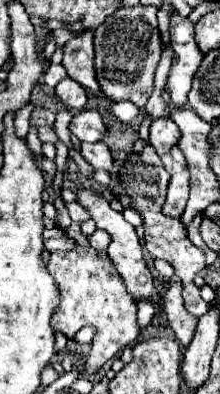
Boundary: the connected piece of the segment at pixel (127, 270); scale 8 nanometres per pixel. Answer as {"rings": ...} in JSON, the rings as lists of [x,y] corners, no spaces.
{"rings":[[[81,187],[77,189],[77,199],[75,199],[83,209],[89,211],[91,219],[97,223],[99,229],[105,229],[109,235],[111,235],[111,243],[107,247],[107,255],[111,257],[117,273],[123,277],[123,283],[127,287],[127,293],[131,293],[133,301],[151,301],[151,295],[153,295],[153,275],[151,271],[147,269],[145,265],[145,259],[143,259],[143,249],[141,249],[141,243],[139,243],[139,237],[135,233],[135,227],[129,225],[121,213],[113,211],[109,201],[105,197],[101,197],[99,193],[95,193],[93,189],[89,187]]]}

